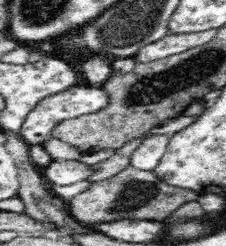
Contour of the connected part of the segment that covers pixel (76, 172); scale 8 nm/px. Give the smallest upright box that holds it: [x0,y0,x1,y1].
[40,160,93,186]

